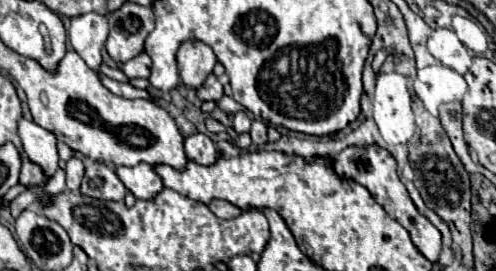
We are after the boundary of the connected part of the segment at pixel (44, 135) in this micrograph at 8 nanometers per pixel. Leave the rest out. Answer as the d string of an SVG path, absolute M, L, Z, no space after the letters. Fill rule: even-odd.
M31 120L19 122L19 136L31 162L39 164L45 174L53 176L57 170L57 140L55 136Z

